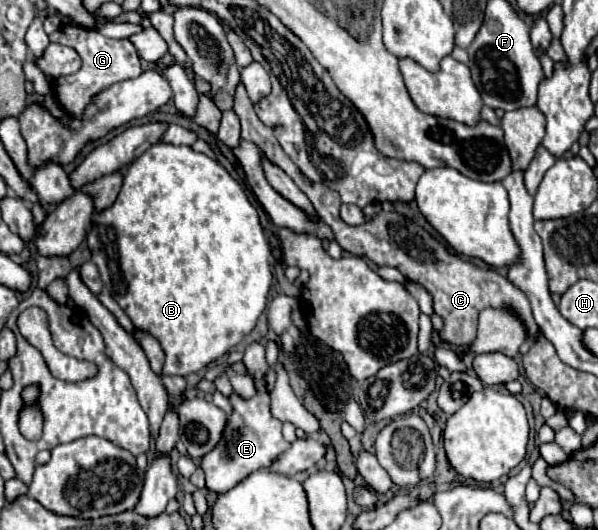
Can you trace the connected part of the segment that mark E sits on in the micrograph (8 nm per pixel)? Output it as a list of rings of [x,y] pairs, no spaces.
[[[232,392],[228,396],[228,402],[232,406],[232,412],[228,414],[226,430],[222,432],[218,446],[202,458],[202,470],[206,474],[206,488],[218,494],[230,490],[254,470],[270,468],[270,462],[274,462],[274,458],[278,458],[282,450],[290,448],[290,442],[286,442],[282,436],[282,422],[274,418],[270,412],[268,392],[256,392],[248,400]]]

